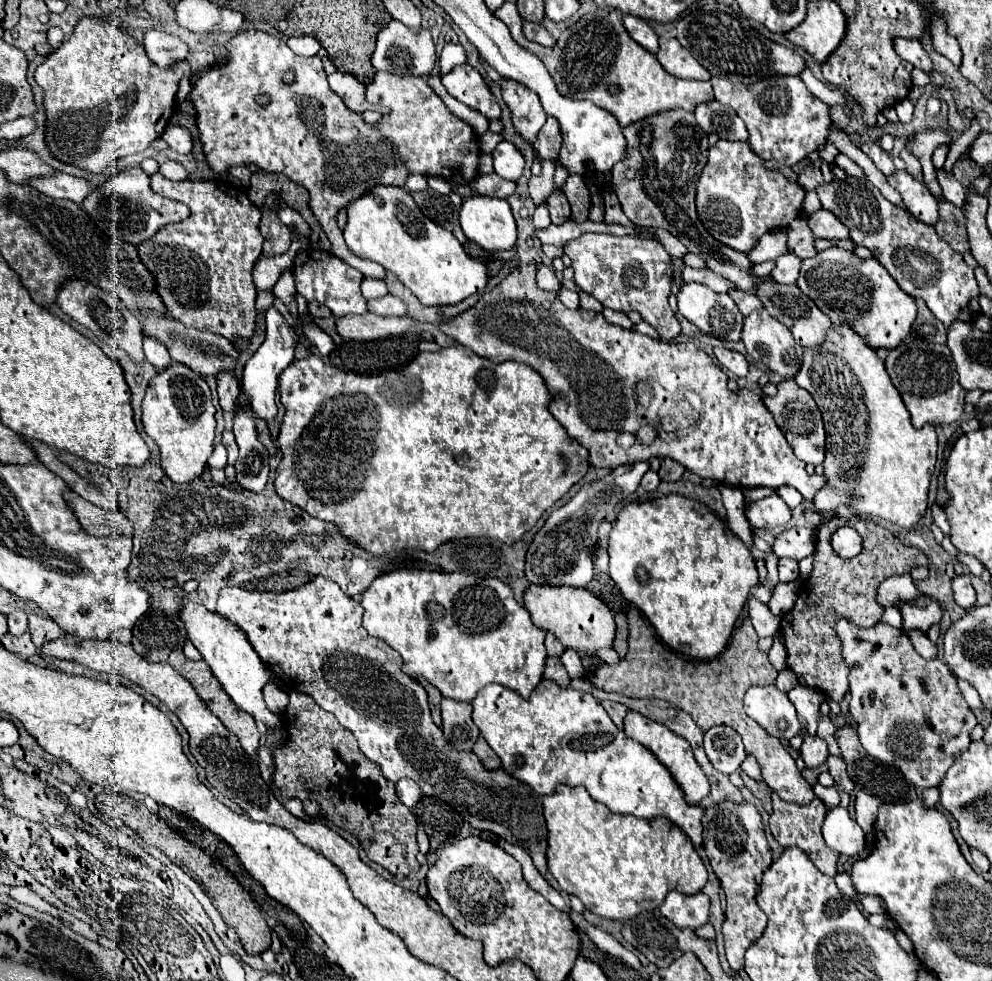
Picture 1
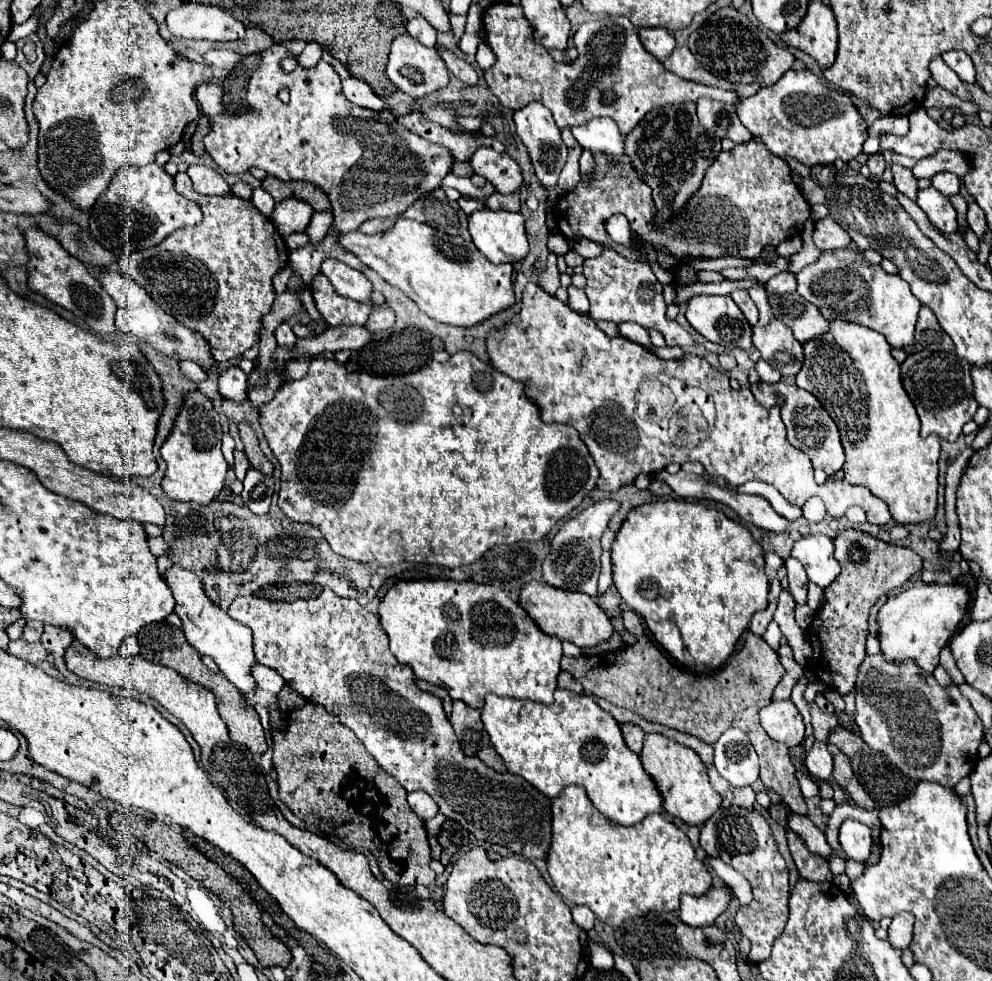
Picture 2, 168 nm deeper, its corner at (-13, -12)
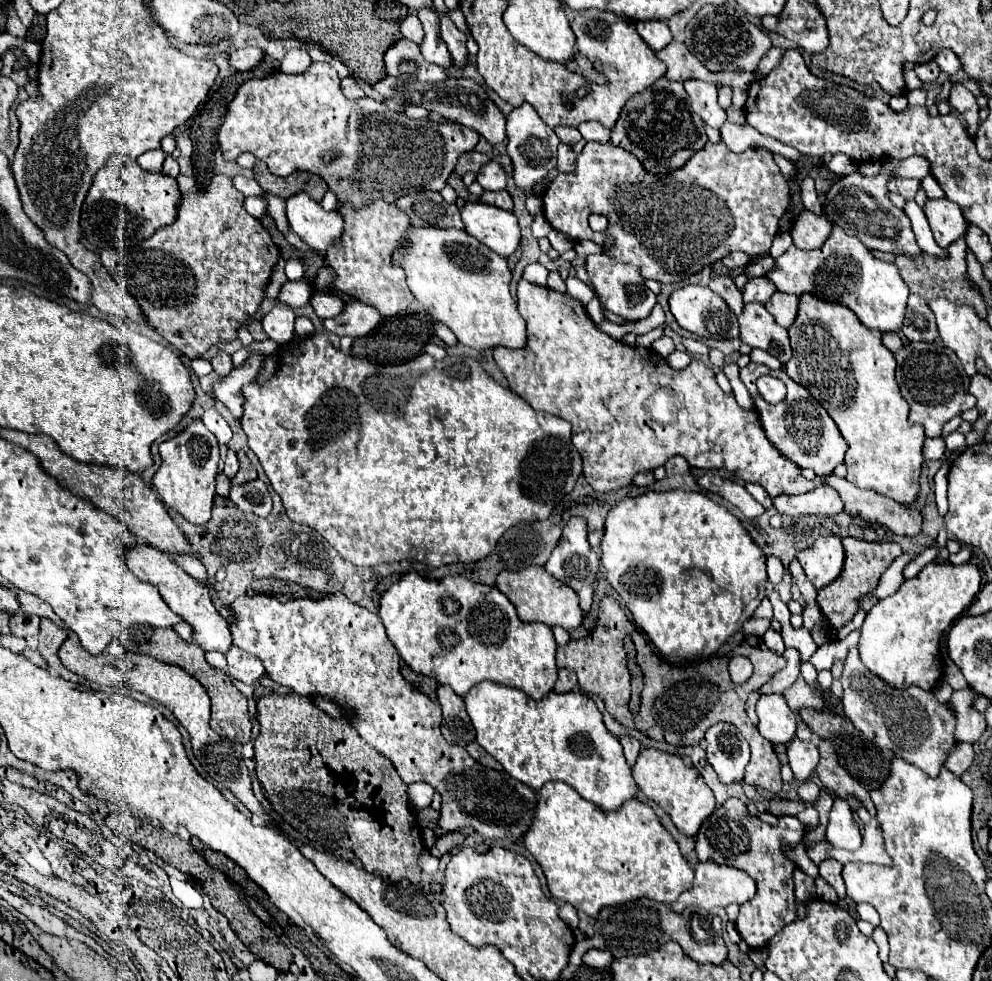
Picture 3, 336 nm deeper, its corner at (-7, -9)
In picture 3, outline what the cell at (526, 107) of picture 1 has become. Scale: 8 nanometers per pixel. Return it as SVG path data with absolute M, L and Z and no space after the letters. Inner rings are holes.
M528 104L518 106L506 118L506 136L508 136L508 156L514 164L514 180L516 186L530 190L538 180L542 180L548 172L556 168L556 148L560 144L558 136L550 126L542 122L536 110Z

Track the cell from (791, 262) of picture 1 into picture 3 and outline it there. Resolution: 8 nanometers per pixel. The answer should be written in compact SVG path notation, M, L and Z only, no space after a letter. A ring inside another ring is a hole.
M760 276L760 278L750 278L742 290L744 302L768 302L768 298L776 292L776 286L772 286L772 282L768 282L768 276Z

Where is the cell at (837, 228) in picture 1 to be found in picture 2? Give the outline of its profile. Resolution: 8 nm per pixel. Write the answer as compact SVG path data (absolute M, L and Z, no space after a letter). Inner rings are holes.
M830 217L816 221L812 239L814 239L814 245L816 245L820 251L840 249L840 247L846 247L846 245L852 243L850 235L848 235L834 219L830 219Z

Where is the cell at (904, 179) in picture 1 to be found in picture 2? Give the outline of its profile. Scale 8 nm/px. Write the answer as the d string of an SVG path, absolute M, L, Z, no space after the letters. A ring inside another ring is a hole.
M928 187L918 193L920 209L928 215L930 223L942 231L942 233L956 233L958 221L956 221L956 209L950 203L950 199L942 193L938 193L934 187Z

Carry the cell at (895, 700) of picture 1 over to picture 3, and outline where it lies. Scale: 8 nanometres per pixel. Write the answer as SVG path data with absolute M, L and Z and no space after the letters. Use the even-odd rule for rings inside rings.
M852 648L844 660L842 688L842 704L848 720L872 744L892 752L898 758L904 758L930 776L936 776L940 772L942 764L948 758L948 752L956 746L956 716L948 704L940 704L932 692L920 690L920 686L888 686L888 682L876 678L876 674L868 672L868 668L860 662L858 648Z

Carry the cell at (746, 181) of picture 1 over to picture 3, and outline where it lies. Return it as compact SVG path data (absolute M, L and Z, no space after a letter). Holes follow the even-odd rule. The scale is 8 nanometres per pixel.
M586 142L582 154L578 156L576 170L572 174L558 174L546 190L542 202L544 216L554 230L570 236L572 240L594 240L600 246L604 246L604 236L612 234L618 242L612 252L614 258L636 264L644 278L652 278L662 284L678 284L704 266L722 260L730 252L740 250L748 256L768 254L780 228L778 222L790 206L790 188L768 148L748 148L736 154L724 142L708 142L680 170L654 176L646 172L640 160L624 148L610 142ZM594 212L608 218L608 230L604 234L596 234L588 226L588 216Z

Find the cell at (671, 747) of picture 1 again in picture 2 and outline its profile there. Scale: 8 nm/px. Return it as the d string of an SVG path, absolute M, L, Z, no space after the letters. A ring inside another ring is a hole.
M646 735L640 759L642 759L644 771L656 783L656 789L662 797L662 807L666 813L682 819L688 825L700 827L718 811L722 797L708 783L706 767L692 749L678 745L662 735Z

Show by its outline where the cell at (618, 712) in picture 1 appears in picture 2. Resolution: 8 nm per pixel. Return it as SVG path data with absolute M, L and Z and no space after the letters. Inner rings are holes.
M622 725L622 735L624 735L626 745L628 745L634 753L640 753L640 751L642 751L642 743L644 743L644 733L642 733L642 729L638 729L638 727L634 727L634 725Z

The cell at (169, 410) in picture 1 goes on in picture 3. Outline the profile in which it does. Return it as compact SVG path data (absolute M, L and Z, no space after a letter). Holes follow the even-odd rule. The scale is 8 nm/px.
M194 420L186 430L182 430L172 440L160 442L158 446L162 464L152 478L156 492L162 502L180 512L192 524L206 524L210 520L212 498L216 490L216 472L218 472L218 442L216 436L202 424Z

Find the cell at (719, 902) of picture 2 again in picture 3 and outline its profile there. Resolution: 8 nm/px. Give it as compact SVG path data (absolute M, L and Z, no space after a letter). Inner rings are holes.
M700 862L696 866L696 878L692 890L680 894L680 898L672 904L672 910L680 914L688 906L700 906L710 912L714 908L726 908L728 904L744 904L754 894L756 894L756 884L744 870L726 864L716 864L716 862Z

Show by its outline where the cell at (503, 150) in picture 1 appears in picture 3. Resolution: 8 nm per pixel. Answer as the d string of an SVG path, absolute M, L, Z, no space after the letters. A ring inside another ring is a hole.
M490 160L480 168L478 182L484 190L504 190L506 188L506 172L498 162Z

